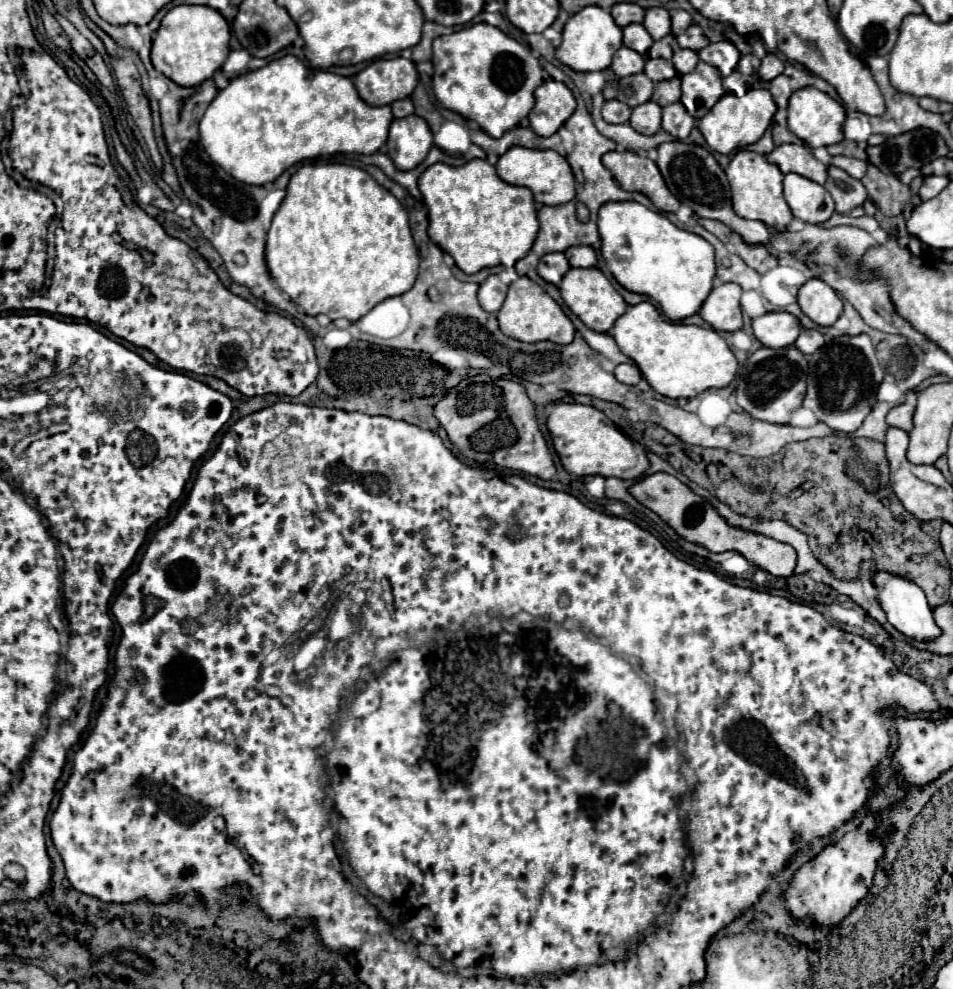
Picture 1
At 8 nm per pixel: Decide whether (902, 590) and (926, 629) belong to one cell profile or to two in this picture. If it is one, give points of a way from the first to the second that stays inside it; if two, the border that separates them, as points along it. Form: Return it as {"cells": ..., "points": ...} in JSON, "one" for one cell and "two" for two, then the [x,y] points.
{"cells":"one","points":[[906,614]]}

